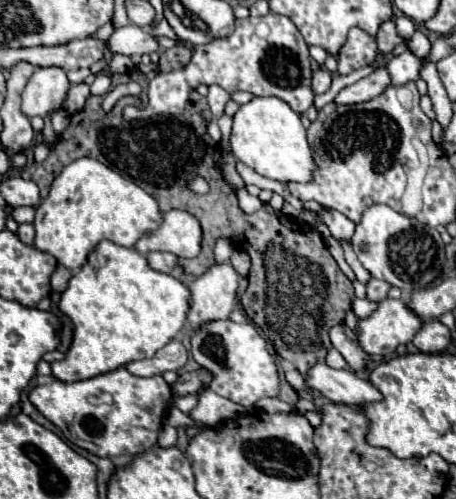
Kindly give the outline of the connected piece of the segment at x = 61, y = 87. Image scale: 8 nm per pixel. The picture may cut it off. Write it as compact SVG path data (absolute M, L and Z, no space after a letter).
M47 67L35 69L23 91L23 113L27 117L45 115L63 105L69 89L69 79L63 69Z

